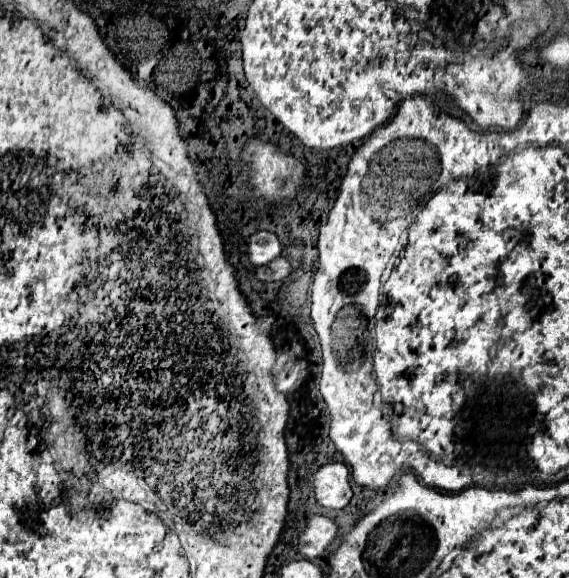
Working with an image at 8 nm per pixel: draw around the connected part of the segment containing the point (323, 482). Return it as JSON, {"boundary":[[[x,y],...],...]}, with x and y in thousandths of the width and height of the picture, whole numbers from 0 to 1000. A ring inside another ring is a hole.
{"boundary":[[[605,799],[569,803],[555,817],[555,830],[552,830],[552,851],[559,872],[587,882],[612,875],[612,869],[619,865],[619,844],[612,824],[615,824],[615,810]]]}

